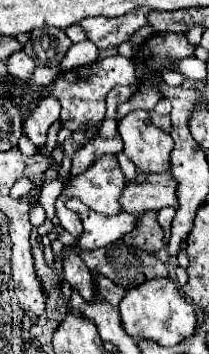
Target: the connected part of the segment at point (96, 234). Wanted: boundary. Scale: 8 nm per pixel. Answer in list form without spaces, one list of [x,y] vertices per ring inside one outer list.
[[[77,198],[67,200],[67,208],[78,214],[87,230],[77,238],[77,242],[73,246],[63,246],[61,254],[57,256],[59,262],[65,262],[65,256],[69,252],[75,252],[75,254],[91,252],[91,250],[103,248],[103,246],[123,238],[129,230],[133,230],[135,222],[137,222],[137,216],[125,214],[125,212],[111,216],[111,218],[103,216],[103,214],[95,214],[93,210],[79,202]]]

